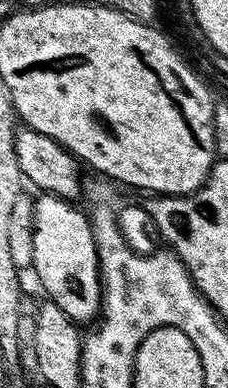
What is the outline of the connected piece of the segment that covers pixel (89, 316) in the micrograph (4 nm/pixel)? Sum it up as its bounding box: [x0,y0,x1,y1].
[32,193,102,323]

